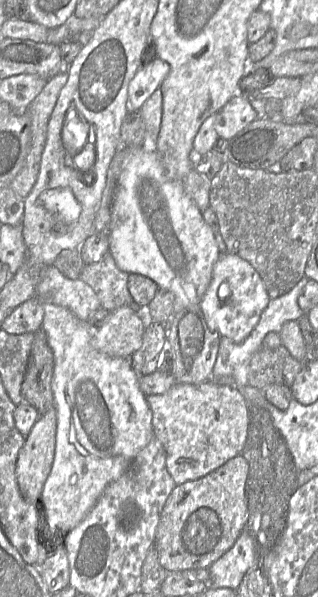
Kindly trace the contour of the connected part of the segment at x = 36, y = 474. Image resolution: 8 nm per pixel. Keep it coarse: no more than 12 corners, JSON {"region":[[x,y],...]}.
{"region":[[54,407],[21,447],[16,478],[23,497],[41,498],[56,447]]}

